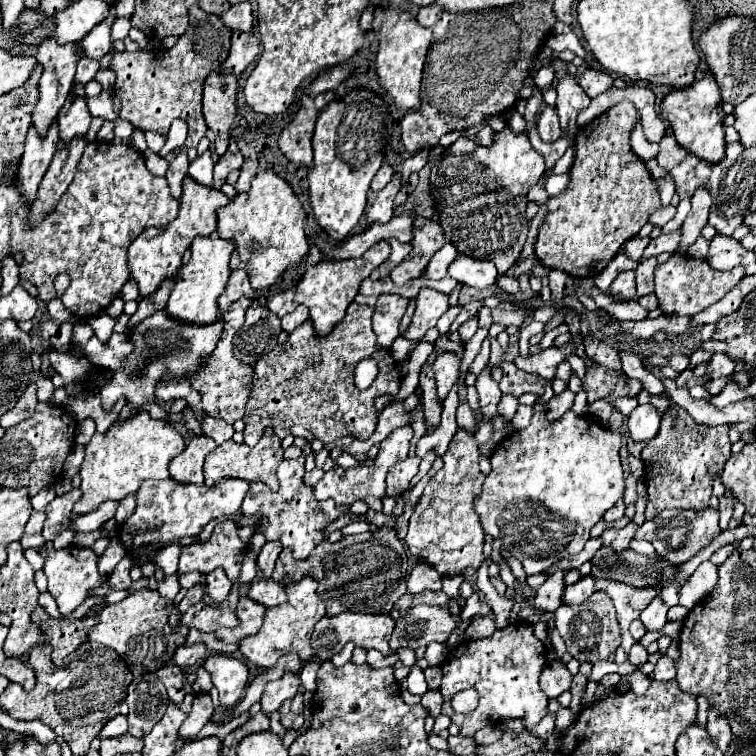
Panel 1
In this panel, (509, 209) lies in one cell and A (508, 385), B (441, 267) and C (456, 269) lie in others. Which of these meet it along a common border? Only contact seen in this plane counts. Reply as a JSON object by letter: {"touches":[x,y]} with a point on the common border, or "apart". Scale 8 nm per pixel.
{"A":"apart","B":{"touches":[454,245]},"C":{"touches":[482,259]}}

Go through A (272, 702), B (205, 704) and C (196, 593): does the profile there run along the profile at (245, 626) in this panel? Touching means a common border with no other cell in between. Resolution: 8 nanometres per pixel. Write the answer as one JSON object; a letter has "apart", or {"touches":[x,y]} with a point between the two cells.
{"A":"apart","B":"apart","C":"apart"}

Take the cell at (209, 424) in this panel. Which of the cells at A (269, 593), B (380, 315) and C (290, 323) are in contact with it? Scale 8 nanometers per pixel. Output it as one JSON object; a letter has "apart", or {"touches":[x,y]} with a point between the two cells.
{"A":"apart","B":"apart","C":"apart"}

